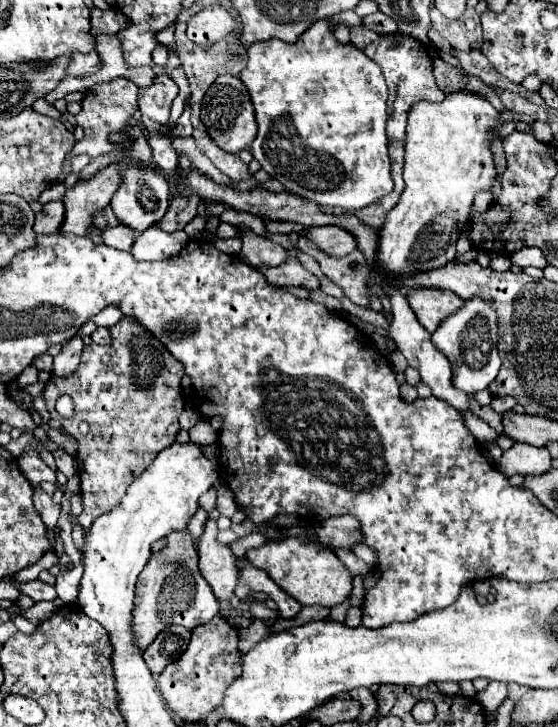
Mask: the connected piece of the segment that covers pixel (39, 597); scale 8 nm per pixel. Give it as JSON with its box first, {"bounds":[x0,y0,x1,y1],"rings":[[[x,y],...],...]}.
{"bounds":[9,575,57,601],"rings":[[[11,575],[9,577],[9,583],[13,585],[13,587],[17,587],[17,591],[19,593],[25,593],[25,595],[29,595],[33,601],[53,601],[55,597],[57,597],[57,593],[55,593],[55,587],[53,585],[49,585],[49,583],[43,583],[43,581],[39,581],[39,579],[33,579],[33,581],[27,581],[27,583],[19,583],[17,579],[15,579],[15,575]]]}

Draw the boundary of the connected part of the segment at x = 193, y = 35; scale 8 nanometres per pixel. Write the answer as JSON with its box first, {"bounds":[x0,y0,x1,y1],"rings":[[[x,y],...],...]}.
{"bounds":[187,7,235,43],"rings":[[[205,7],[195,17],[191,17],[187,27],[187,37],[195,43],[215,43],[235,31],[233,17],[223,7]]]}

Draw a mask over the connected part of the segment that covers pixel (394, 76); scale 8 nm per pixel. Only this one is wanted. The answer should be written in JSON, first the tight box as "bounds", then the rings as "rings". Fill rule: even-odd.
{"bounds":[351,25,445,141],"rings":[[[363,25],[351,27],[351,43],[361,49],[371,61],[375,61],[387,81],[389,87],[389,119],[387,119],[387,137],[389,141],[405,141],[405,125],[407,113],[417,101],[443,101],[445,93],[437,87],[433,77],[433,61],[425,45],[413,37],[405,37],[401,33],[395,35],[379,35]]]}

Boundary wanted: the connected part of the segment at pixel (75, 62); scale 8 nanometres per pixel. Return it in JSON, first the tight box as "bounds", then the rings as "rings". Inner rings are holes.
{"bounds":[67,53,101,77],"rings":[[[73,53],[71,65],[67,67],[67,73],[73,75],[73,77],[85,77],[85,75],[95,73],[95,71],[99,71],[99,69],[101,69],[101,59],[99,59],[97,53],[91,53],[89,57],[85,57],[85,55],[81,55],[81,53],[79,53],[79,55]]]}

